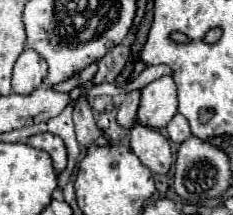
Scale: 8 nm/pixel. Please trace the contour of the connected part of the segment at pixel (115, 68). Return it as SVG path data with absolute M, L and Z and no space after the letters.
M127 40L123 44L117 44L105 58L101 58L97 62L99 70L97 70L95 78L93 78L93 82L95 84L115 82L115 78L119 76L119 72L125 68L129 56L131 56L131 40Z

